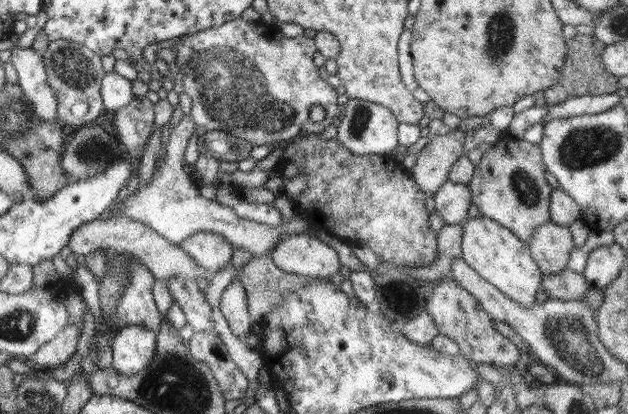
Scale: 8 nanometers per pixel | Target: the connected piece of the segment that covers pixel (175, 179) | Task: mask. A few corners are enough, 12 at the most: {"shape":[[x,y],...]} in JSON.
{"shape":[[196,123],[172,129],[151,182],[119,212],[179,245],[200,231],[265,254],[313,232],[301,215],[270,226],[201,196],[185,166]]}

